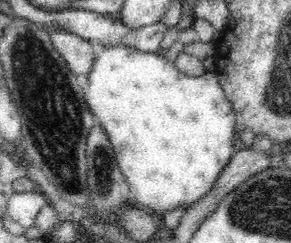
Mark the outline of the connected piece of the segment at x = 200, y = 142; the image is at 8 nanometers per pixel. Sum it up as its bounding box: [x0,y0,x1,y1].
[84,45,235,217]

